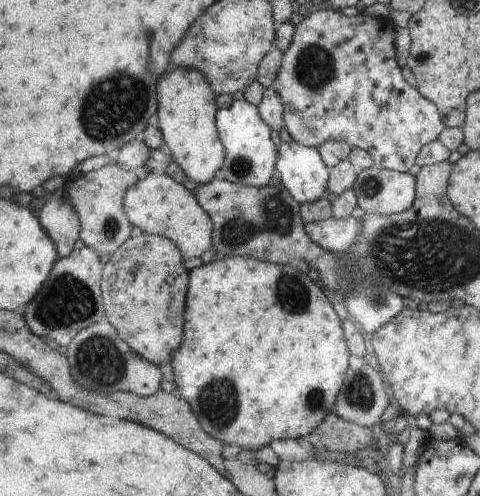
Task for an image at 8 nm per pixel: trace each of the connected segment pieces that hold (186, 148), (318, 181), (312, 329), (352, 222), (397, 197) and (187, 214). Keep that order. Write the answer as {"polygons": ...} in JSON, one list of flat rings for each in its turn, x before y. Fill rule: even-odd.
{"polygons":[[[175,68,161,76,157,84,159,102,155,122,161,129,168,152,189,180,199,185,209,182,217,175,224,158,215,120,218,110,210,82,195,68]],[[295,141,277,146,276,173,282,187,297,204,311,204,327,194,328,168,316,148]],[[246,256,219,257,212,263,206,263,190,271,190,288,191,292,186,298,187,340,183,342,178,352,175,352,171,366,177,389,194,409,203,432,211,432,210,435,222,444,235,444,247,450,259,450,262,446,267,446,271,440,297,440,313,432,323,422,325,416,331,413,348,367,350,352,347,350,343,330,335,311,310,275,299,271,294,264,277,266]],[[351,216,340,218,327,218,323,222,304,224,303,232,311,242,314,242,325,252,331,254,347,254,349,248,357,242,361,232,361,222]],[[371,168,357,171,350,188,355,194,356,206,372,215,390,215,405,212,415,198,415,177,409,173]],[[149,172,144,179,134,184,134,186,127,191,124,204,126,206,126,214,130,217,131,224,138,226,143,233,165,236,173,240,182,252,184,260,195,258,195,256,199,257,209,250,211,246,212,228,209,216,207,216,207,214,203,212,203,208,199,206,199,200,195,191,188,190,174,178,171,178,169,174]]]}

